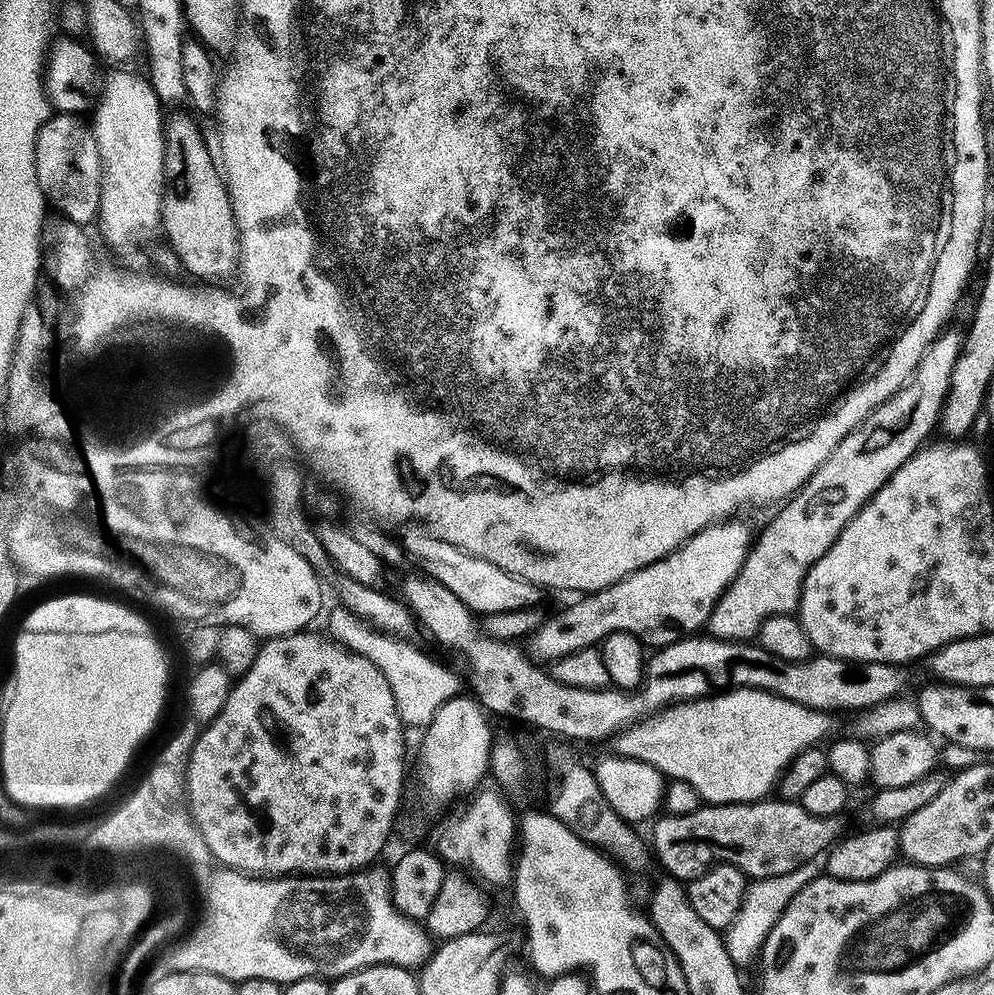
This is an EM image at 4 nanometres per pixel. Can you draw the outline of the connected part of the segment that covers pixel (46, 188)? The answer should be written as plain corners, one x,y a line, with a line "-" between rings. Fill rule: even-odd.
53,114
48,117
36,139
36,173
45,201
51,207
53,204
59,215
83,226
99,217
104,163
98,154
92,125
83,115

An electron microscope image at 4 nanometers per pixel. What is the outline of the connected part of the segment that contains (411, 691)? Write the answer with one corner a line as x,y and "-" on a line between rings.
336,606
329,618
327,635
345,648
373,662
390,684
394,694
395,708
399,712
400,721
407,727
427,727
434,714
462,690
462,680
444,664
428,656
411,641
387,635
371,627
366,621
355,616
343,606

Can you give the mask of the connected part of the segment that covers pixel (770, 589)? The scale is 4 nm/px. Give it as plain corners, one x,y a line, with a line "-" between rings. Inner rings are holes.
945,327
922,354
912,379
886,402
879,404
863,424
816,467
816,471
783,505
784,508
755,537
736,580
720,596
706,628
717,640
748,642
771,616
786,616
800,607
800,591
809,570
830,550
842,530
872,495
888,481
915,452
925,447
928,435
937,431
940,411
948,400
950,378
964,346
961,329

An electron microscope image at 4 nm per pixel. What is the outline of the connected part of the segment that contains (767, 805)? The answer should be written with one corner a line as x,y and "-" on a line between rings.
783,798
759,800
753,804
705,803
698,810
694,810
694,814
661,815
651,825
653,828
650,848
655,859
657,856
661,866
668,871
665,873
681,882
697,880
717,864
734,866
739,872
743,872
745,877
752,880
773,878
775,875
789,874
791,871
798,870
808,861
815,861
819,852
827,853
845,835
847,831
845,818
843,813
832,816
812,816
800,802

